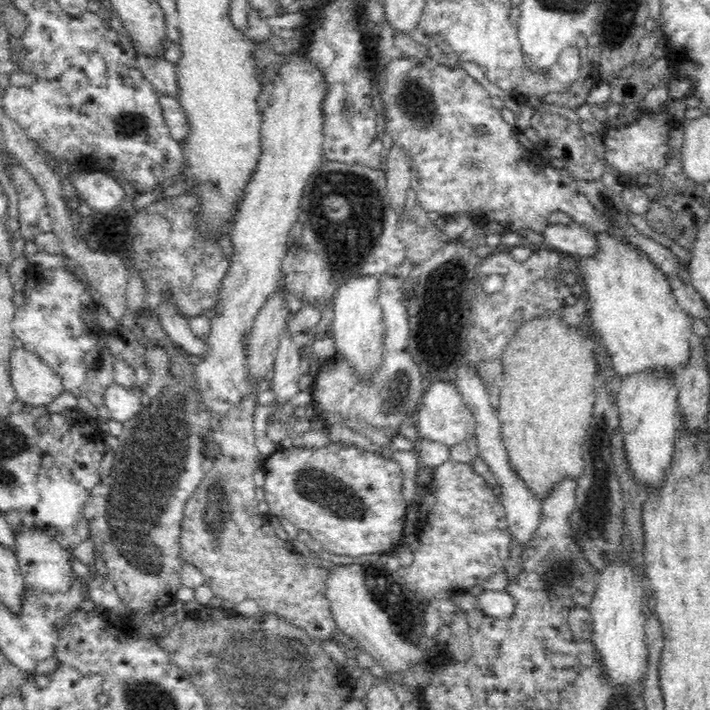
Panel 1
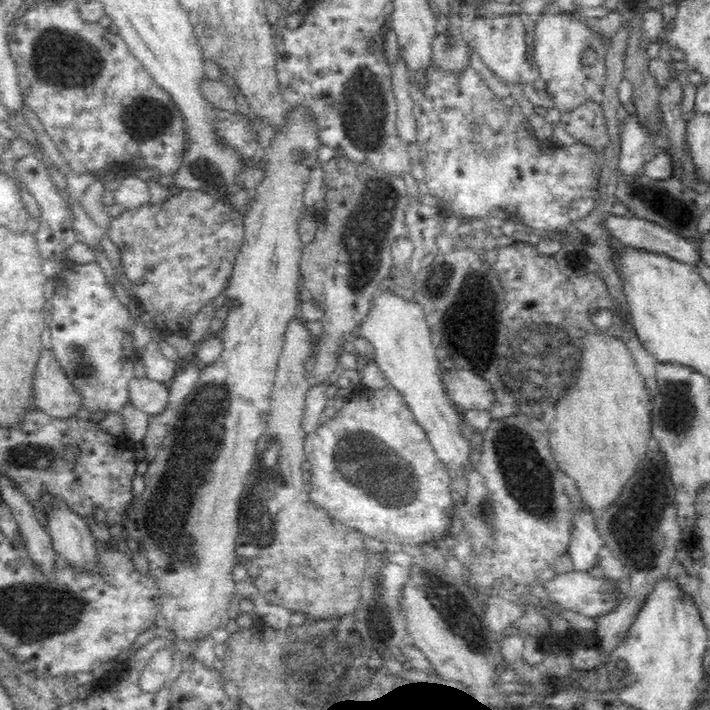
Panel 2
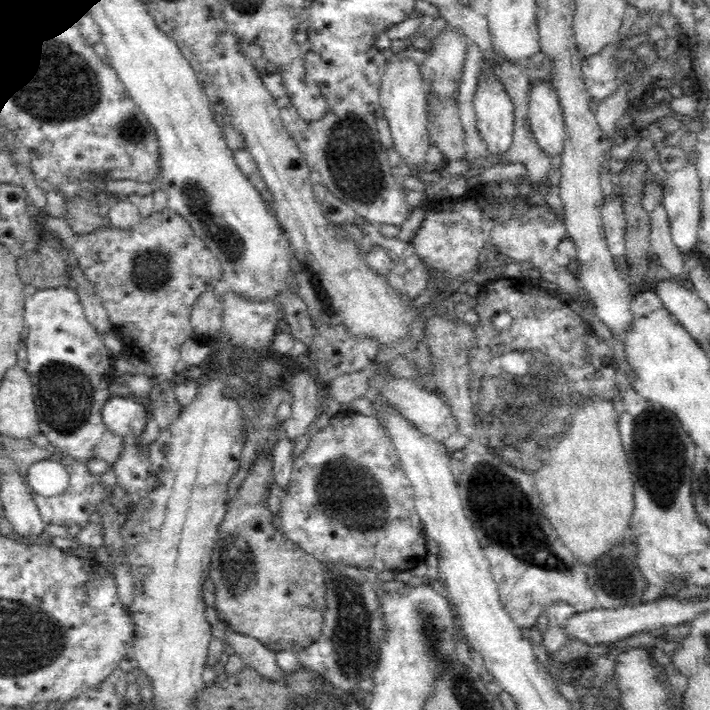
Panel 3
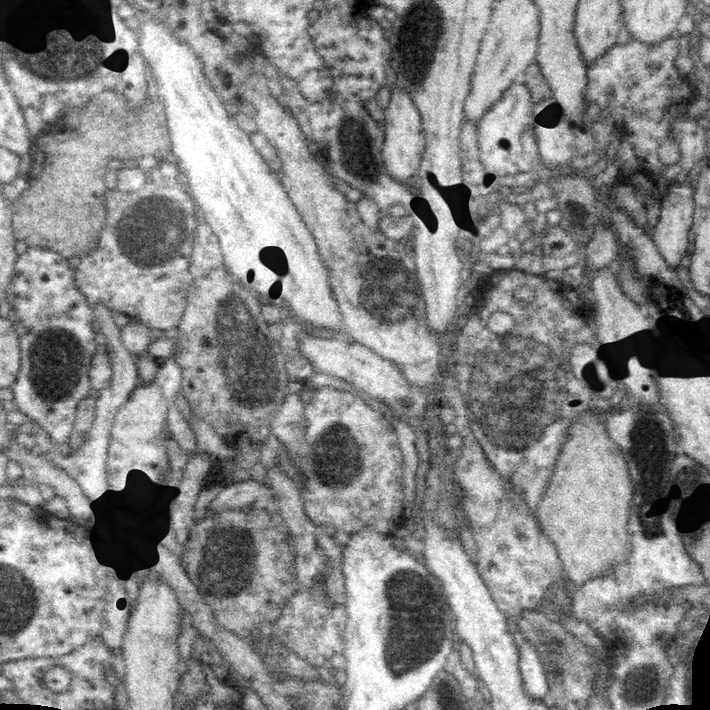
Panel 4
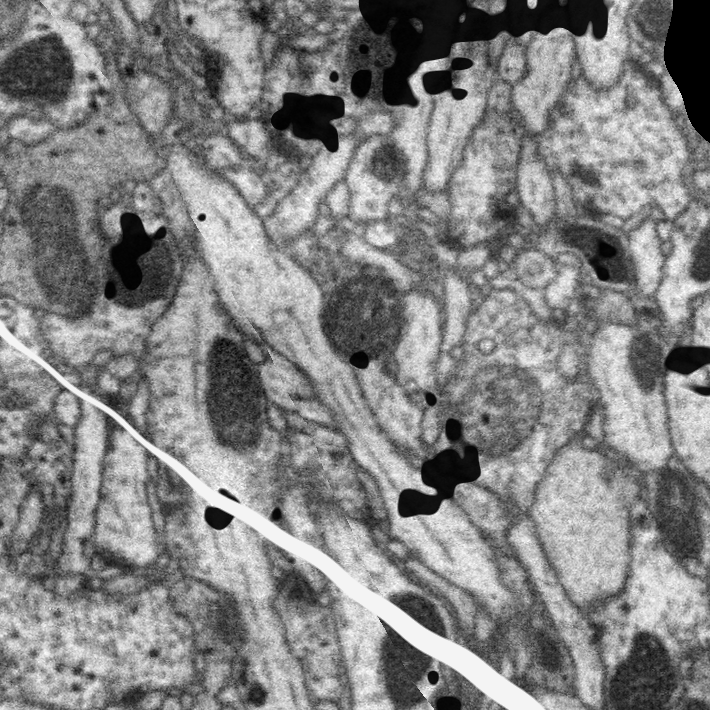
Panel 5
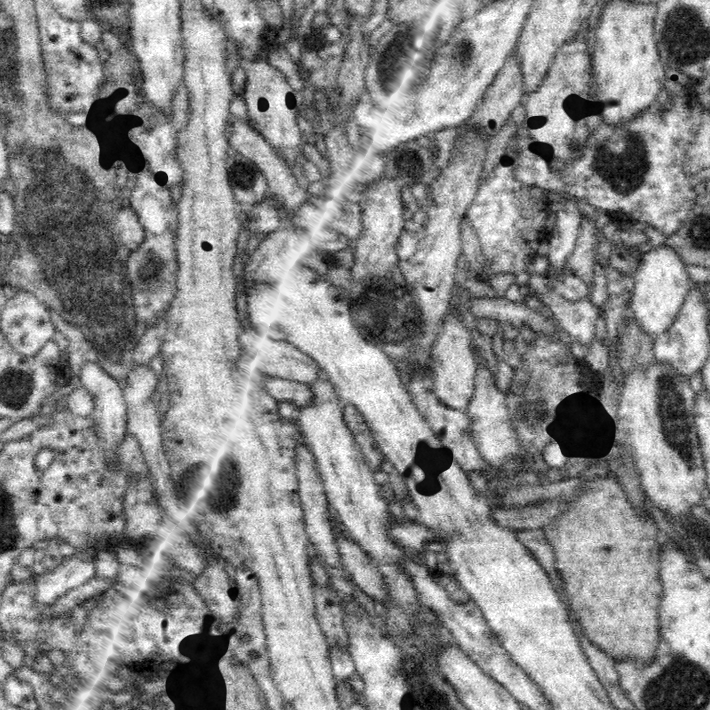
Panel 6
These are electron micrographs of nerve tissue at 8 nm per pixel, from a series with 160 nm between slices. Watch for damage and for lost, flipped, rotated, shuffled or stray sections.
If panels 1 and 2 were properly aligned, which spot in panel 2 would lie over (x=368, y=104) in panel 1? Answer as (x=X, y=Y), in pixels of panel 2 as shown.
(x=383, y=87)

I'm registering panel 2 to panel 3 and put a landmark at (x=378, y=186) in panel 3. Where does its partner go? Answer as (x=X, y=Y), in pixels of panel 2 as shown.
(x=391, y=154)

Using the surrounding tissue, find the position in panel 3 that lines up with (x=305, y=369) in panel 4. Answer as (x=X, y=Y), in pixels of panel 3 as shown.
(x=312, y=396)

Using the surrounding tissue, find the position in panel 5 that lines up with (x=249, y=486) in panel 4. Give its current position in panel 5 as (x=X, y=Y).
(x=232, y=535)

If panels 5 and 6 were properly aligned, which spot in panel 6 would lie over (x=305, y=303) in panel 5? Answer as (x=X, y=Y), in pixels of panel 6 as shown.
(x=328, y=299)

